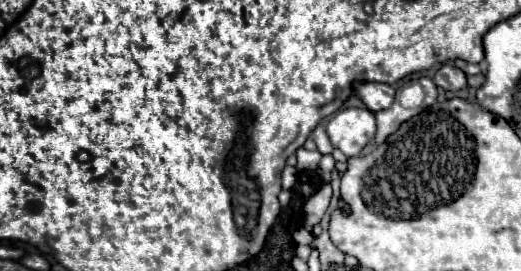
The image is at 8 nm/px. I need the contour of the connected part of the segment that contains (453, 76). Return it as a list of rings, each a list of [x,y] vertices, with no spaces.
[[[441,65],[433,77],[435,85],[443,87],[445,91],[459,91],[463,87],[467,87],[467,77],[461,69],[457,69],[455,65]]]

